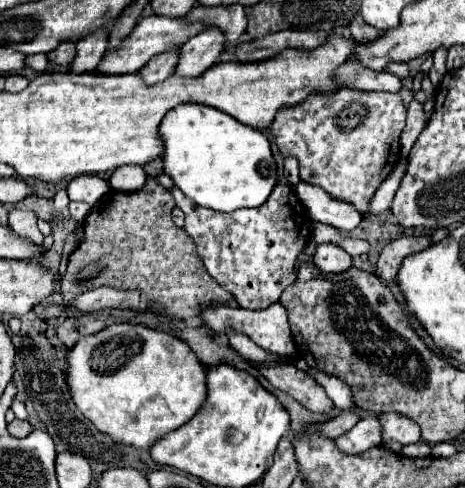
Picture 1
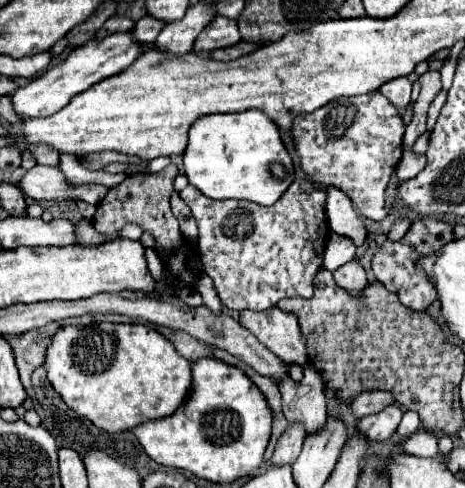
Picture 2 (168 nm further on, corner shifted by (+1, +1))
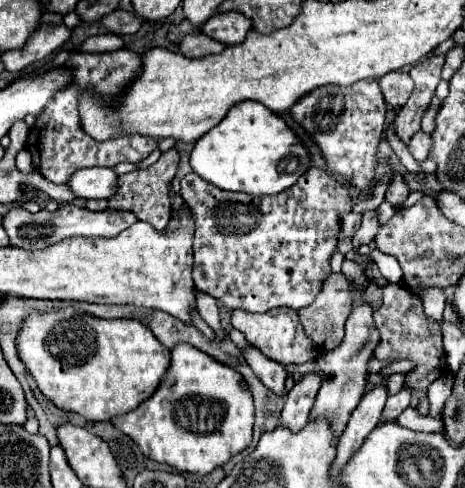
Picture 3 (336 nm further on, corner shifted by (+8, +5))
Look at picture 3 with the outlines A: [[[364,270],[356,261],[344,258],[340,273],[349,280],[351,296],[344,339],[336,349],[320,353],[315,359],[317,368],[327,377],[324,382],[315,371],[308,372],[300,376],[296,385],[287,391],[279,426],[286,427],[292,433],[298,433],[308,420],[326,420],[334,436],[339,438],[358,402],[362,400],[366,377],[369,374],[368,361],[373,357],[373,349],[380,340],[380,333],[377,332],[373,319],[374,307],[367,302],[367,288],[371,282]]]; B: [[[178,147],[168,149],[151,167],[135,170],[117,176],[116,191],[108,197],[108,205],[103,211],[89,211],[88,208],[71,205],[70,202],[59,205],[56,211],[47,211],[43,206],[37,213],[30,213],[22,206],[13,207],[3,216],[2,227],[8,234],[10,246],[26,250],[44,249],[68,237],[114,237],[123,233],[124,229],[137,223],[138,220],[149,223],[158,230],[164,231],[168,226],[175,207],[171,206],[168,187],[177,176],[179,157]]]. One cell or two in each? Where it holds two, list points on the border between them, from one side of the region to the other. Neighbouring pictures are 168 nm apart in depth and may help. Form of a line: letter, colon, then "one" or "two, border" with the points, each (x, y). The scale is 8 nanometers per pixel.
A: two, border (323, 382), (315, 395), (308, 413), (309, 419)
B: two, border (107, 208), (128, 210), (139, 219)

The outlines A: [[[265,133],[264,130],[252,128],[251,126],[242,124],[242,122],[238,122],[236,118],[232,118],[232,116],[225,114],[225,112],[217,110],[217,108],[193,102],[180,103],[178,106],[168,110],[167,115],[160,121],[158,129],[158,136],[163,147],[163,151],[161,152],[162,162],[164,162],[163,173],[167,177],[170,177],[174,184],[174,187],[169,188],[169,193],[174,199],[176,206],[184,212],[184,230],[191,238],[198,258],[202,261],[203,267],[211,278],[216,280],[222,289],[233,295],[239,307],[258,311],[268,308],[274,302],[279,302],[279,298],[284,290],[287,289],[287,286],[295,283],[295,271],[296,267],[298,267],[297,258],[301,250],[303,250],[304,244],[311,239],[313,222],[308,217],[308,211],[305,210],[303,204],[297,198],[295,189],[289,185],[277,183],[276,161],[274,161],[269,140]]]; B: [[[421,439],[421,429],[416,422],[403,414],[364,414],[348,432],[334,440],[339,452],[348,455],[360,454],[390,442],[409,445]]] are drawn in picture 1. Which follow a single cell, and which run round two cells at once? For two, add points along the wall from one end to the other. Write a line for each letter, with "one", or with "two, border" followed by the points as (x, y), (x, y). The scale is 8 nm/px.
A: two, border (277, 183), (260, 205), (228, 212), (197, 205), (174, 187)
B: two, border (377, 415), (380, 430), (381, 444)

